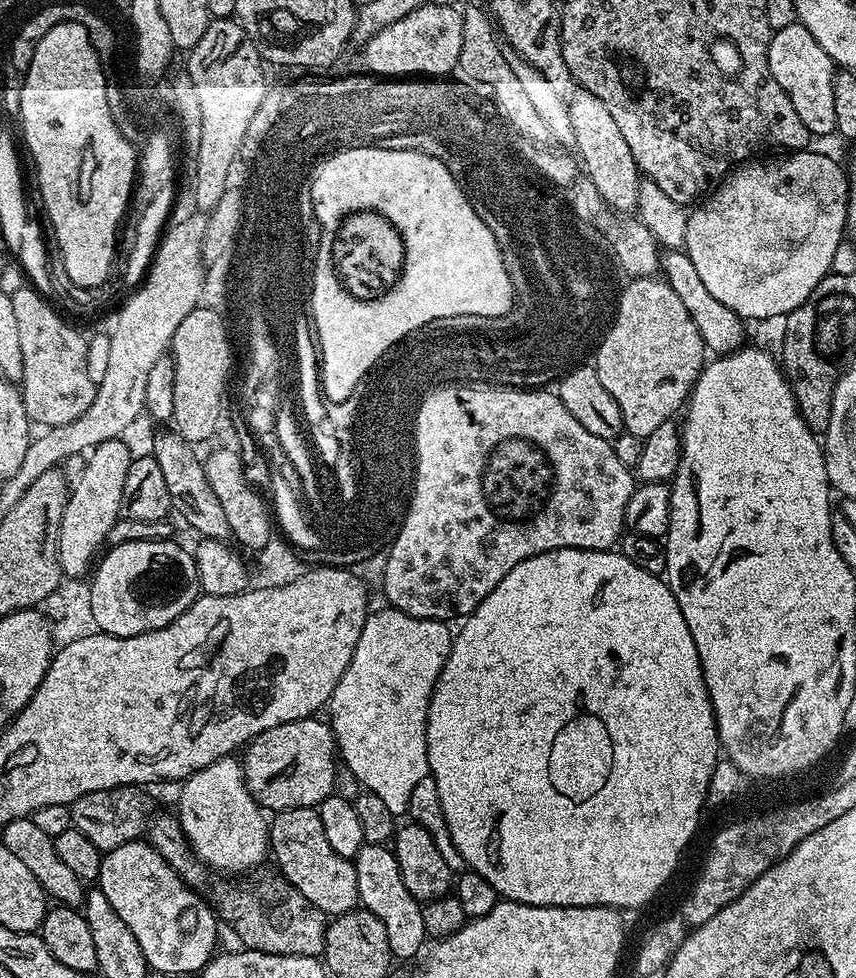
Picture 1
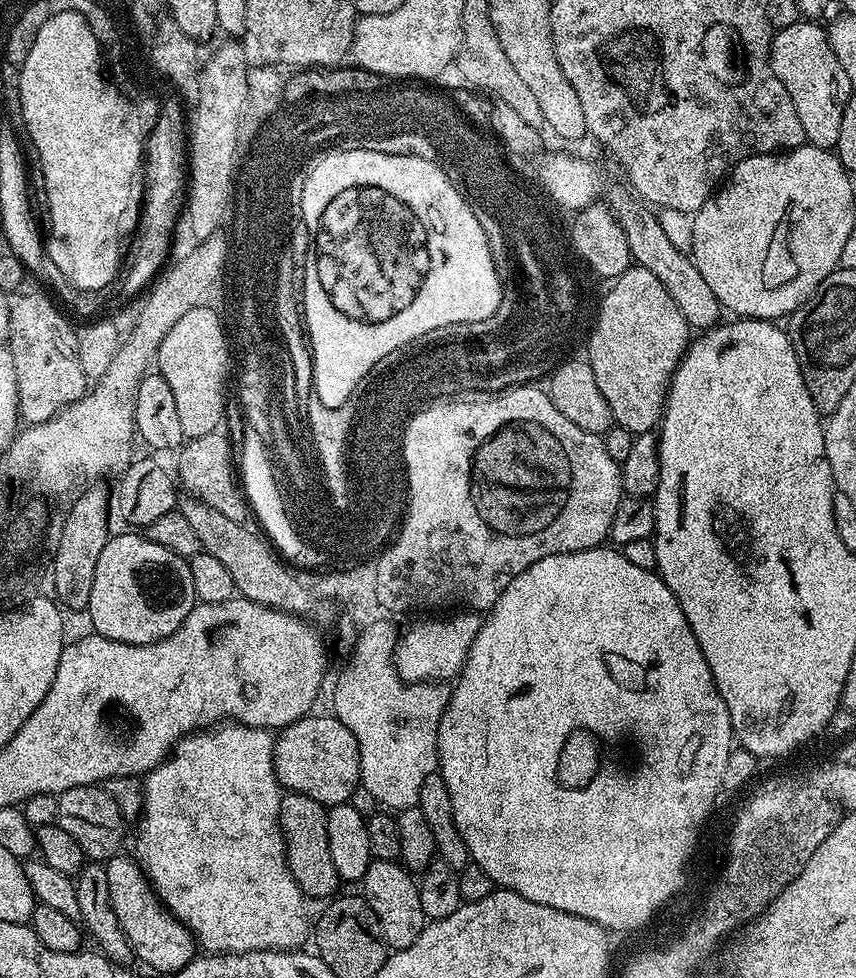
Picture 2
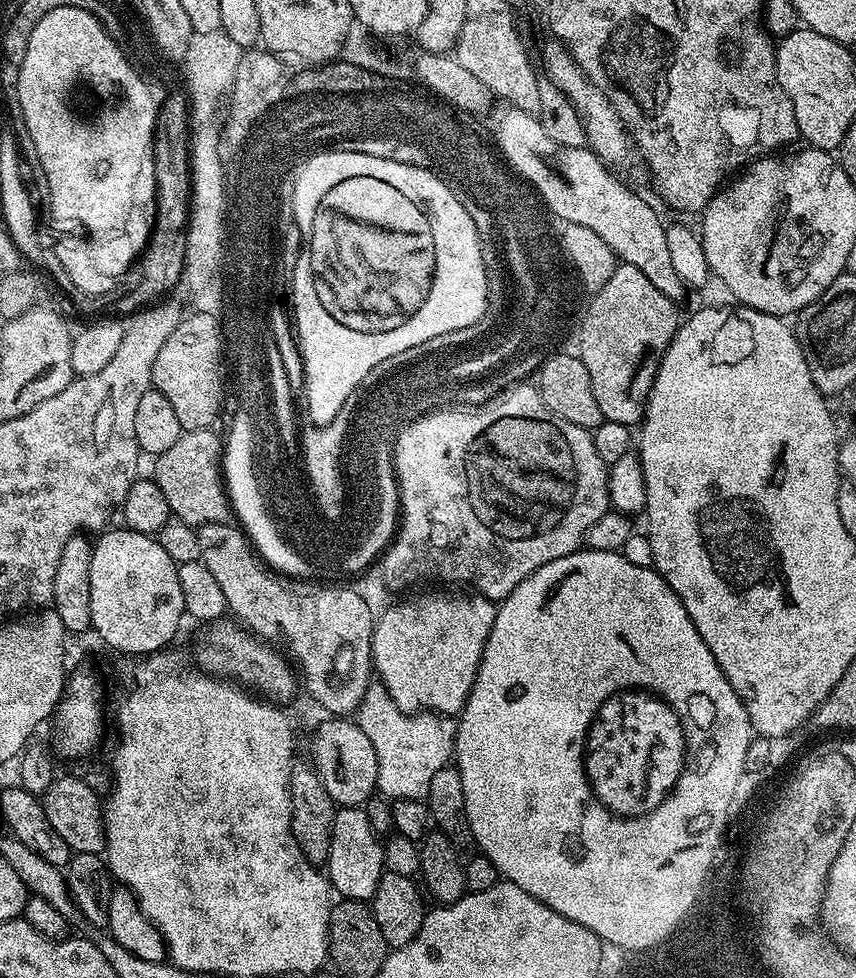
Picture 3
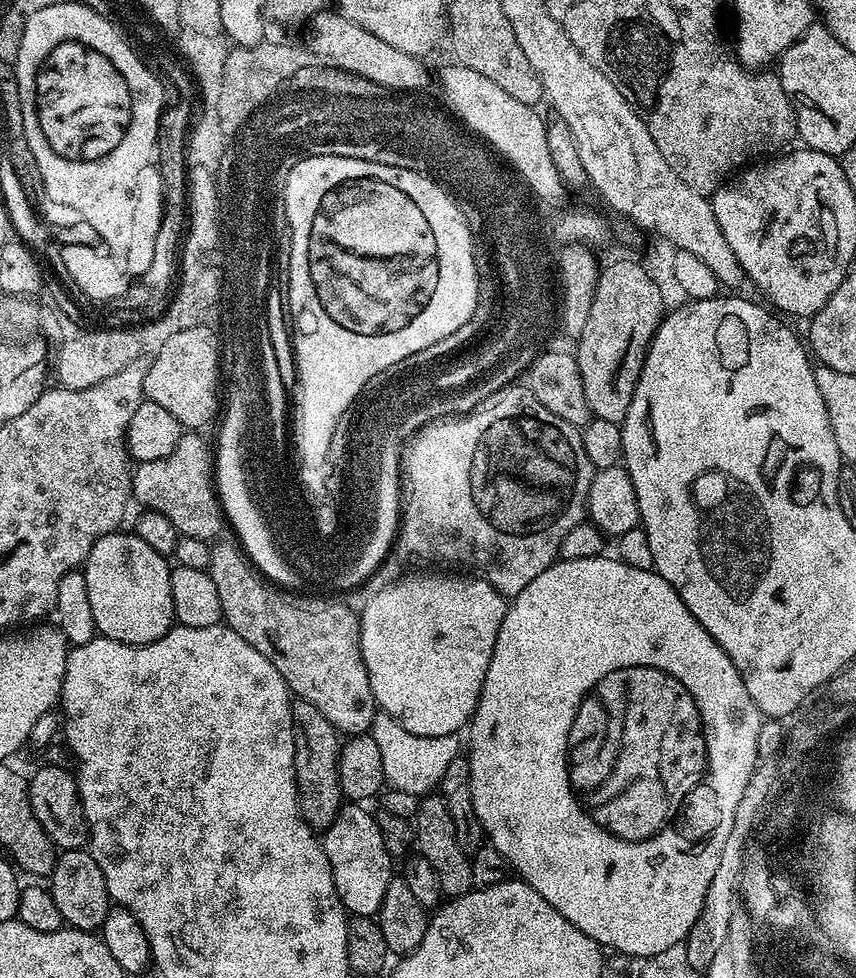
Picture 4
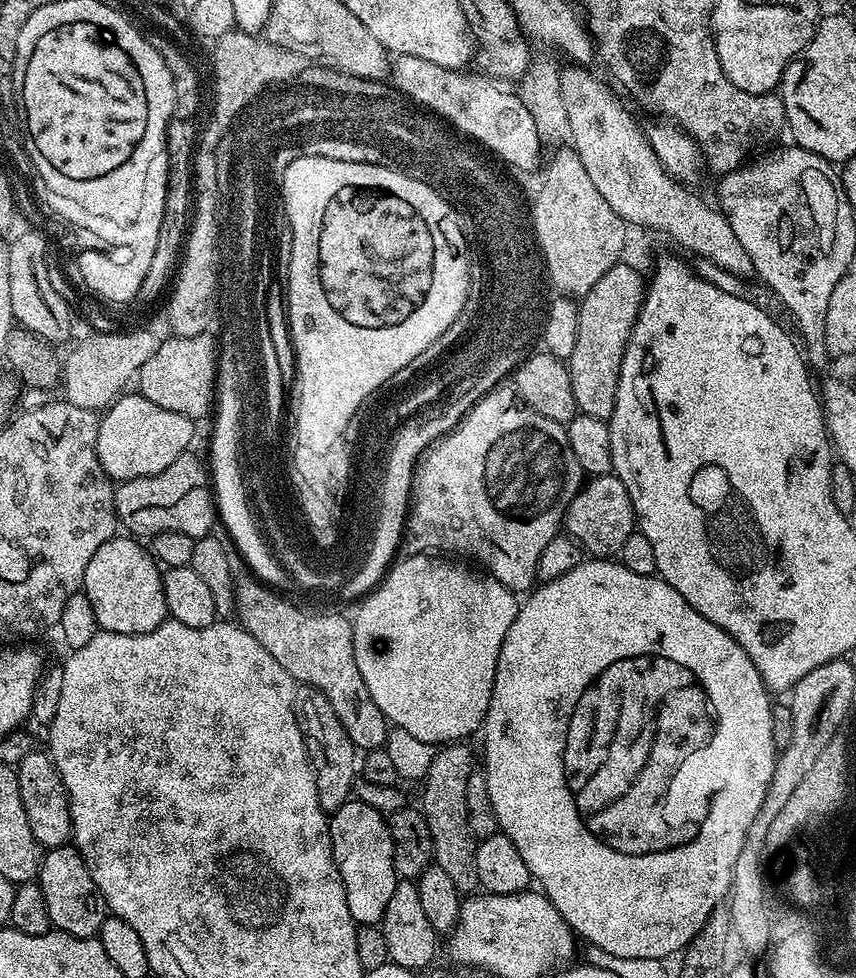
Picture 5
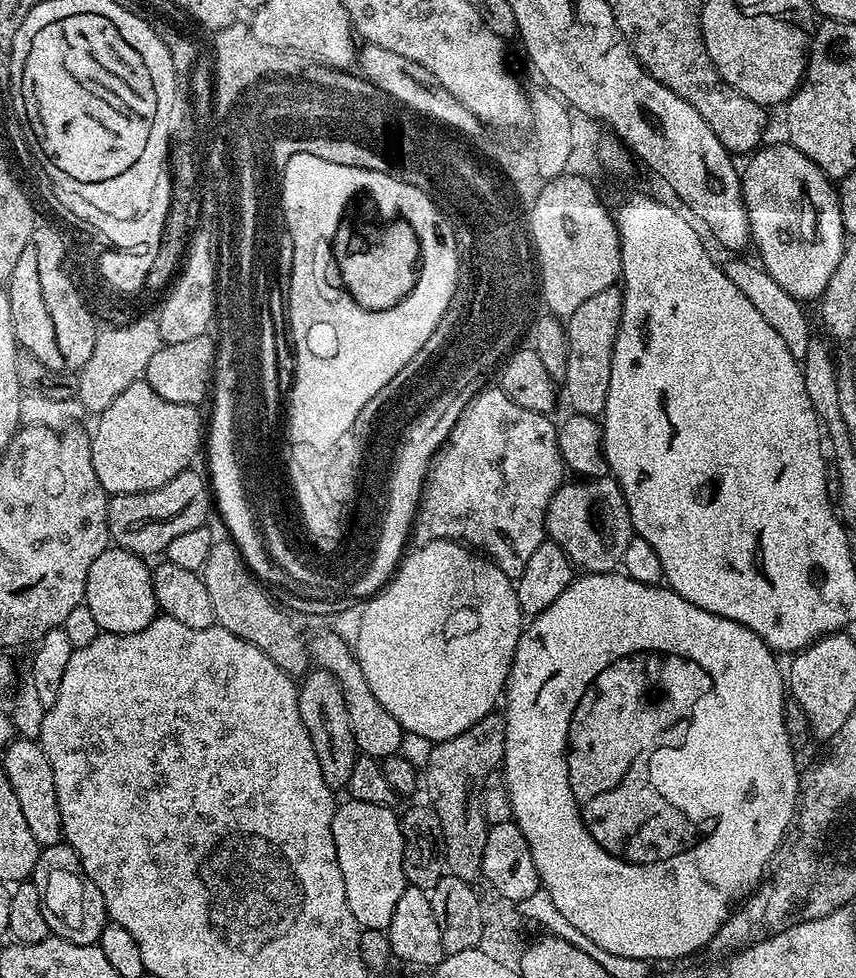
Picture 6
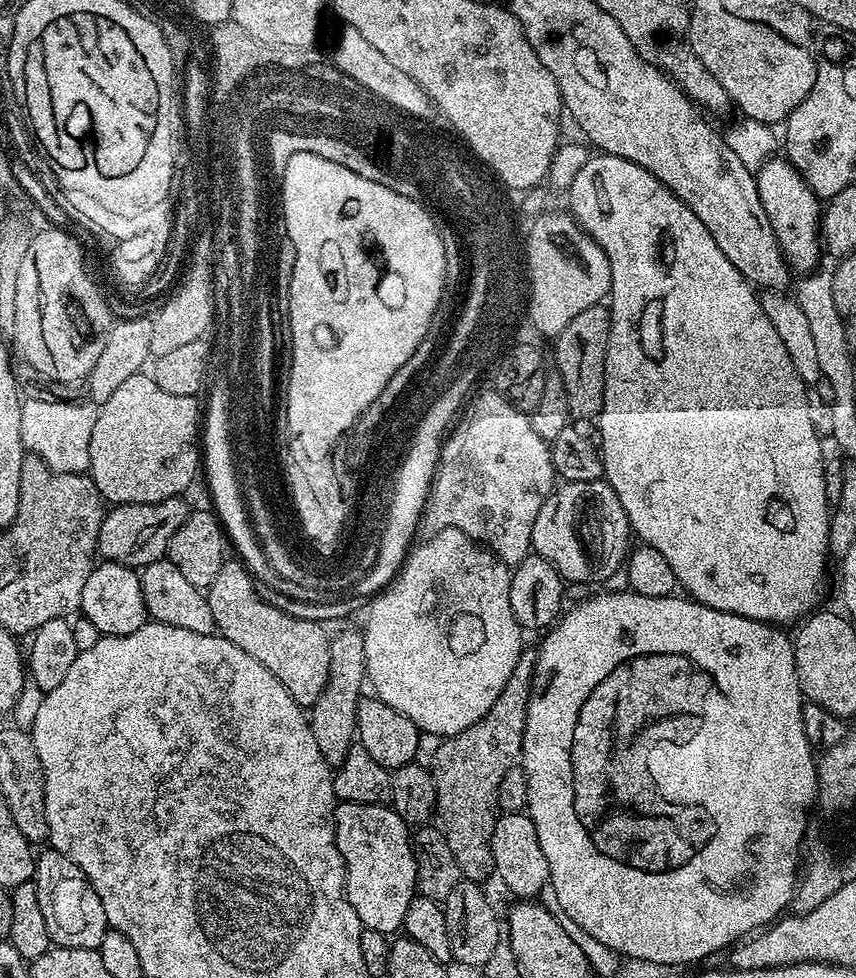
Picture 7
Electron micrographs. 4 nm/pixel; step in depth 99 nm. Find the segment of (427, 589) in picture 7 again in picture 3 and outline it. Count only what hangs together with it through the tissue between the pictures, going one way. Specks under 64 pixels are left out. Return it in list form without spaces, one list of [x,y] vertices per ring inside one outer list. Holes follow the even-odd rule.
[[[467,594],[468,596],[416,596],[413,600],[404,600],[401,604],[392,604],[384,613],[379,613],[372,630],[372,667],[379,683],[394,698],[394,706],[403,712],[434,712],[445,718],[452,718],[464,708],[466,698],[472,692],[474,678],[478,674],[478,666],[482,658],[482,650],[490,638],[490,630],[494,626],[497,605],[491,600],[479,594]]]

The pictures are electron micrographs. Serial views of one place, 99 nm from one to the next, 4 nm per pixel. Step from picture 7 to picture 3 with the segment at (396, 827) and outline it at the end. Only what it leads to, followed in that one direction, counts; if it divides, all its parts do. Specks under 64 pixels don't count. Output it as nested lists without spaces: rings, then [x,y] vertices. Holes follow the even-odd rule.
[[[337,807],[332,823],[330,854],[326,861],[326,875],[335,895],[346,900],[371,901],[385,871],[381,837],[371,828],[363,807]]]

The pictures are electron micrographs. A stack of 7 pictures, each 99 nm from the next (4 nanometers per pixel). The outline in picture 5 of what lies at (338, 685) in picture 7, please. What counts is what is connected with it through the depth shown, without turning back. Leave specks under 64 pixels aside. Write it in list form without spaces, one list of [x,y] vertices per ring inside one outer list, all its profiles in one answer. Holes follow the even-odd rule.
[[[307,686],[297,687],[292,709],[294,718],[302,730],[308,761],[312,763],[316,775],[318,802],[324,812],[334,813],[353,795],[354,785],[358,780],[358,750],[350,734],[346,734],[342,722],[338,722],[338,714],[334,714],[334,706],[330,706],[330,701],[326,699],[322,690]]]

